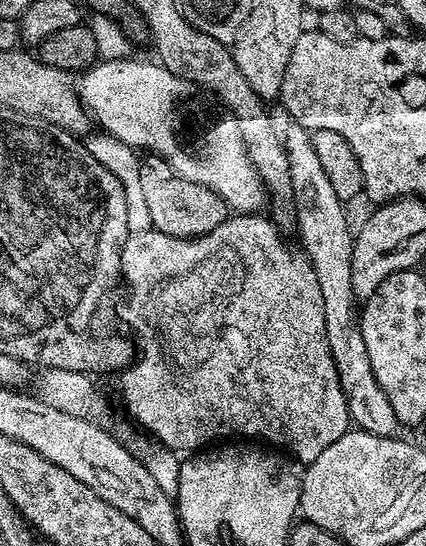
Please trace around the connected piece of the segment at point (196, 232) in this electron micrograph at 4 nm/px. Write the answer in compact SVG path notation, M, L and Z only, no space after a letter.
M155 155L141 156L138 171L150 210L152 228L166 235L201 237L214 231L214 227L218 227L230 216L230 206L209 185L199 185L187 181L185 177L179 177L170 167L170 163L166 163L166 159Z

